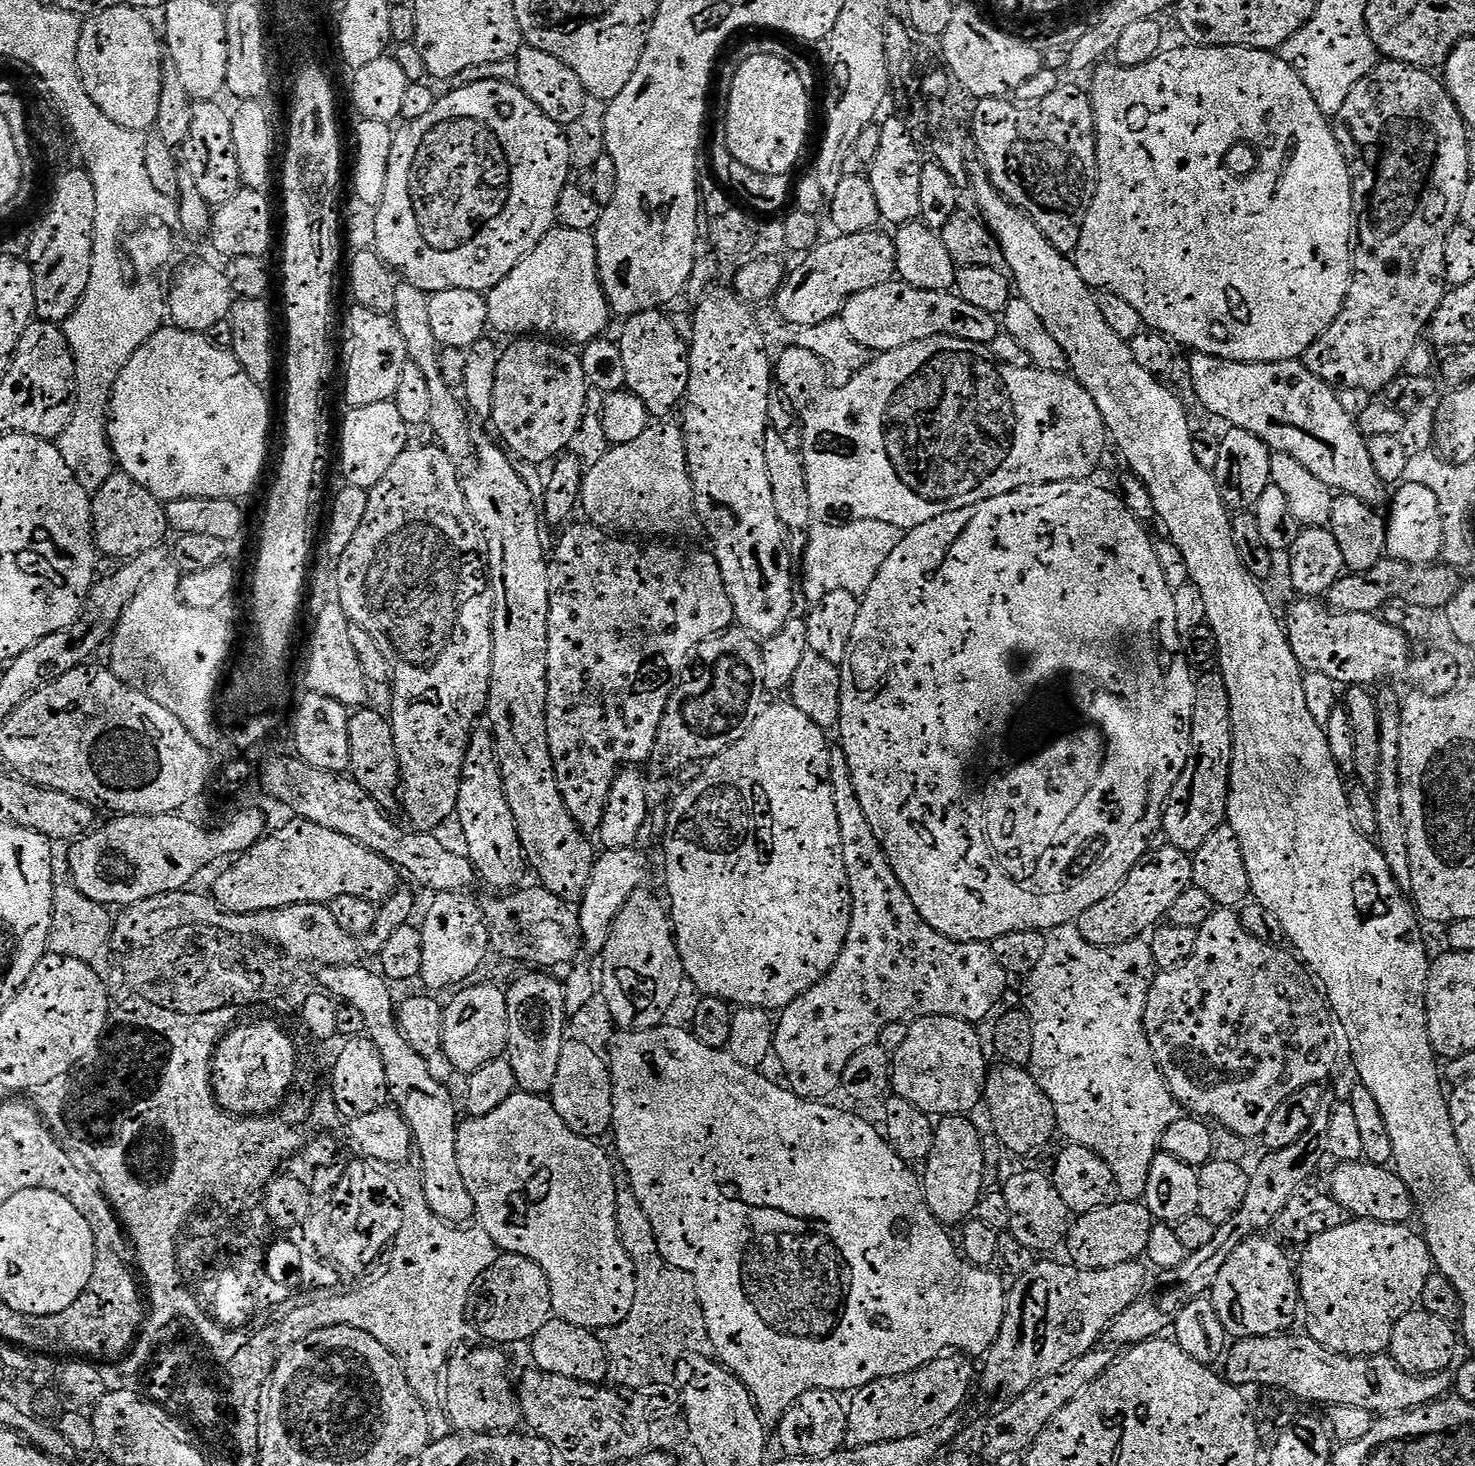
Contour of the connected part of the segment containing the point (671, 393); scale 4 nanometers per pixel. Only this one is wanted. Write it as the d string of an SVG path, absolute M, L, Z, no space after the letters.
M660 310L644 311L648 312L640 312L625 322L620 336L622 378L650 378L654 386L651 415L664 418L676 403L685 399L688 390L688 344Z

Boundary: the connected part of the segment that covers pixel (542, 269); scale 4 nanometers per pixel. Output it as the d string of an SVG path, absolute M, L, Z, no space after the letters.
M556 226L549 230L543 237L537 239L536 244L532 247L531 252L526 256L520 257L515 266L508 272L503 280L497 280L495 286L490 289L486 296L488 302L488 322L491 331L501 332L504 336L512 336L508 338L528 338L535 334L540 338L560 338L556 336L596 336L608 324L608 311L610 305L604 297L603 289L600 286L598 273L596 271L596 241L589 233L579 232L578 230L568 229L568 234L562 234L562 244L560 244L560 227Z

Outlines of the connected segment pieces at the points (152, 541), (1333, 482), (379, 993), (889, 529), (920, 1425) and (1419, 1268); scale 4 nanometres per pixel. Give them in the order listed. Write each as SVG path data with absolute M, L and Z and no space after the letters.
M115 474L91 497L94 543L101 553L122 558L140 558L143 552L161 547L170 524L164 521L161 501L152 496L134 478Z
M1192 352L1188 362L1188 380L1190 381L1190 385L1192 384L1193 390L1196 391L1196 396L1200 399L1201 406L1210 415L1217 416L1220 420L1225 420L1225 425L1241 428L1250 434L1254 434L1263 444L1267 444L1272 452L1290 454L1290 458L1298 458L1298 462L1302 462L1302 466L1306 466L1306 470L1310 470L1310 474L1314 474L1314 478L1318 478L1326 487L1331 488L1333 493L1353 496L1374 509L1379 509L1381 507L1380 503L1383 500L1385 503L1386 492L1384 496L1383 490L1380 489L1383 488L1382 482L1374 470L1374 464L1370 462L1366 437L1357 428L1357 421L1354 419L1353 413L1350 414L1344 409L1343 402L1336 397L1337 389L1333 385L1325 384L1324 381L1319 380L1299 359L1279 360L1277 364L1243 364L1242 362L1234 362L1233 360L1219 360L1217 356L1211 356L1210 354Z
M354 965L321 968L318 984L337 1001L349 1000L360 1011L365 1026L373 1032L370 1040L380 1052L384 1063L391 1103L404 1115L404 1121L412 1132L415 1155L420 1155L418 1165L421 1182L430 1210L440 1218L449 1219L454 1223L475 1217L474 1198L470 1198L456 1162L458 1119L456 1120L456 1112L452 1109L452 1096L448 1093L447 1086L428 1069L428 1064L424 1061L427 1059L412 1047L400 1031L398 1016L394 1011L394 1000L392 1004L392 992L388 989L389 981L383 975L372 971L371 967L358 968Z
M850 520L832 523L836 524L813 523L808 534L808 545L804 547L804 596L808 602L820 600L827 592L834 590L867 593L878 570L902 539L901 528L890 526L890 522Z
M941 1354L912 1372L903 1372L901 1376L886 1376L883 1380L872 1380L866 1386L855 1389L851 1393L852 1405L848 1408L849 1445L881 1444L887 1440L901 1440L923 1432L933 1432L942 1422L957 1415L968 1396L968 1391L974 1388L972 1364L968 1360L971 1359L964 1354Z
M1359 1218L1349 1219L1349 1224L1340 1224L1337 1228L1325 1227L1316 1235L1308 1240L1304 1253L1298 1260L1298 1279L1300 1281L1300 1302L1303 1315L1308 1315L1307 1335L1313 1340L1318 1341L1323 1348L1329 1348L1332 1352L1341 1352L1344 1356L1378 1356L1387 1349L1394 1326L1406 1315L1413 1311L1420 1304L1420 1295L1426 1286L1426 1278L1431 1276L1434 1271L1432 1255L1428 1253L1428 1243L1425 1242L1423 1235L1415 1227L1408 1224L1387 1224L1377 1220L1361 1220Z

